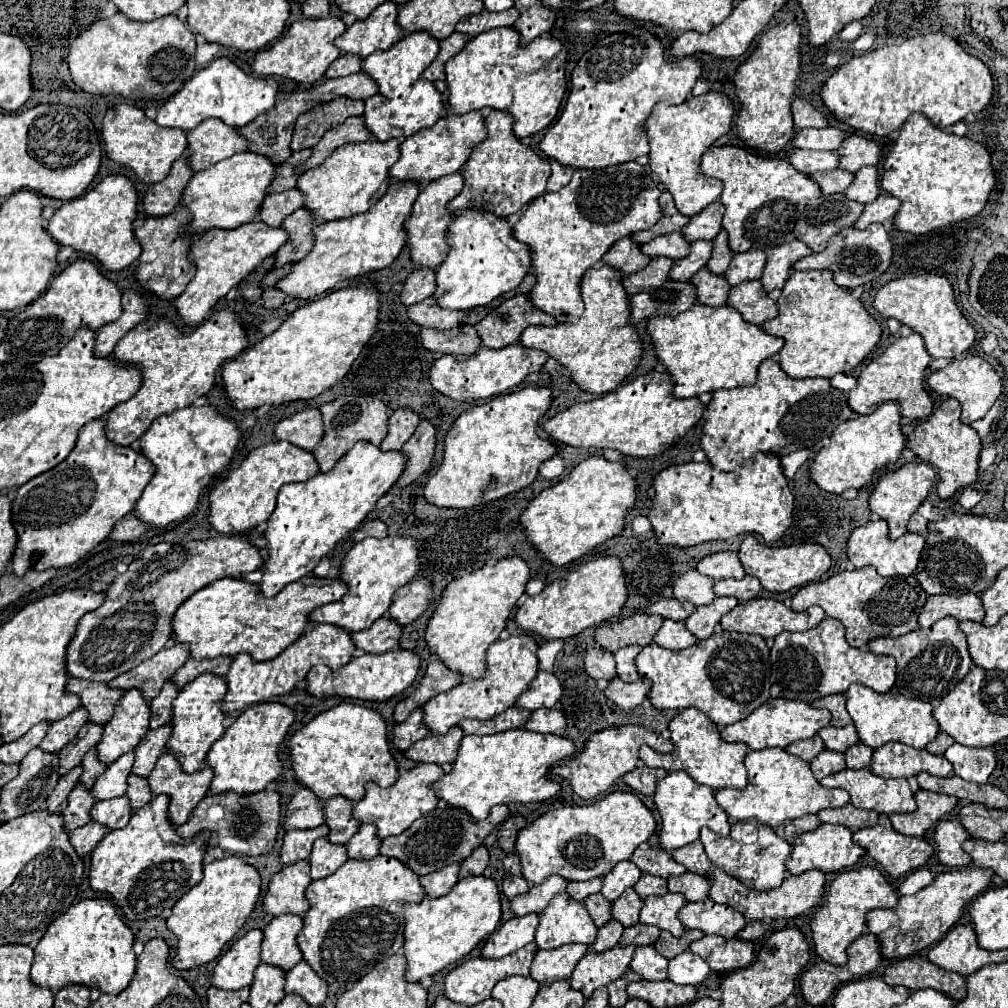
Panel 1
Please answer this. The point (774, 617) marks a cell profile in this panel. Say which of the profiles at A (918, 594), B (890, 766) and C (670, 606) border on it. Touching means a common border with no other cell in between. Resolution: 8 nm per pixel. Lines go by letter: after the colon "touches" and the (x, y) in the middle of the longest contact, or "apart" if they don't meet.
A: touches (807, 608)
B: apart
C: apart

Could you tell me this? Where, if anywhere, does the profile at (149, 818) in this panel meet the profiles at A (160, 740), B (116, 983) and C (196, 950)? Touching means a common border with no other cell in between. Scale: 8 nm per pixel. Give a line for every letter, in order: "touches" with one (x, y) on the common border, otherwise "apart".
A: apart
B: touches (119, 911)
C: touches (191, 888)

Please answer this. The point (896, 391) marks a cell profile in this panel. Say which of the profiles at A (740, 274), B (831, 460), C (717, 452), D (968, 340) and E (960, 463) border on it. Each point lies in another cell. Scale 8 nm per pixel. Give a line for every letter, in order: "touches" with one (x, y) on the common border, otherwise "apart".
A: apart
B: touches (882, 404)
C: touches (850, 405)
D: touches (924, 343)
E: touches (926, 417)

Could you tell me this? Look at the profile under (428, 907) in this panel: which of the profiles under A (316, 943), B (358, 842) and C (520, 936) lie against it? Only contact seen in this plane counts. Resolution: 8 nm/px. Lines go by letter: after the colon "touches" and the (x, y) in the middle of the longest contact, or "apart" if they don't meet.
A: touches (405, 920)
B: apart
C: touches (492, 933)

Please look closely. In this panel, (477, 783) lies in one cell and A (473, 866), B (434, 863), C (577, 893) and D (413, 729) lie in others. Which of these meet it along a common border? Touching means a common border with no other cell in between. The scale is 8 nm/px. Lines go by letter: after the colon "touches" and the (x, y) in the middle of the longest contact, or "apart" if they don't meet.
A: apart
B: touches (472, 815)
C: apart
D: apart

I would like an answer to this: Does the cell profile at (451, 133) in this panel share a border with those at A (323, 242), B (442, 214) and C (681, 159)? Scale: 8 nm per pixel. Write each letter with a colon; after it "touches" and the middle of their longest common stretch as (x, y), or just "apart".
A: touches (408, 180)
B: touches (441, 177)
C: apart

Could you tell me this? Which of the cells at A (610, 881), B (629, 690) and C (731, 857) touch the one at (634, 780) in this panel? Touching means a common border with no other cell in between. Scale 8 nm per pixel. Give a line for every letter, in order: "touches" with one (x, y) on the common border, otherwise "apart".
A: apart
B: apart
C: apart

